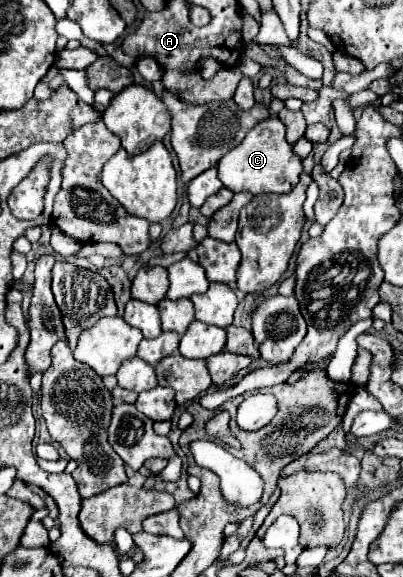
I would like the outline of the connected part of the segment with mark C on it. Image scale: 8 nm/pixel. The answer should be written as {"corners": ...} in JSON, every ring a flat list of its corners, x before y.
{"corners":[[268,118,258,122,242,140,240,146,232,148,216,164,218,178,232,192,250,192,250,194,288,194,296,184,302,172,302,160,294,154,292,146,286,140,284,124,278,118]]}

